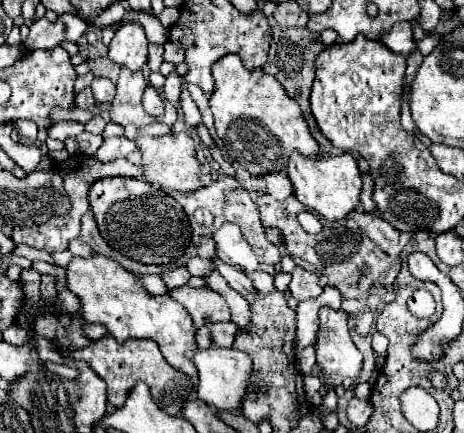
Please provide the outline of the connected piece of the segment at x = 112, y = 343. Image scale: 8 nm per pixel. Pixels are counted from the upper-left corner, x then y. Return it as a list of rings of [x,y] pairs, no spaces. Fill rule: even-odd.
[[[105,334],[103,338],[91,342],[87,348],[75,350],[73,358],[85,360],[97,372],[97,376],[107,382],[107,400],[113,406],[123,406],[125,392],[135,384],[135,380],[143,380],[149,386],[155,404],[171,416],[179,416],[183,410],[183,404],[191,400],[191,396],[195,394],[191,378],[183,374],[181,370],[175,370],[173,366],[169,366],[157,342],[153,340],[127,340],[119,344],[115,338]]]

